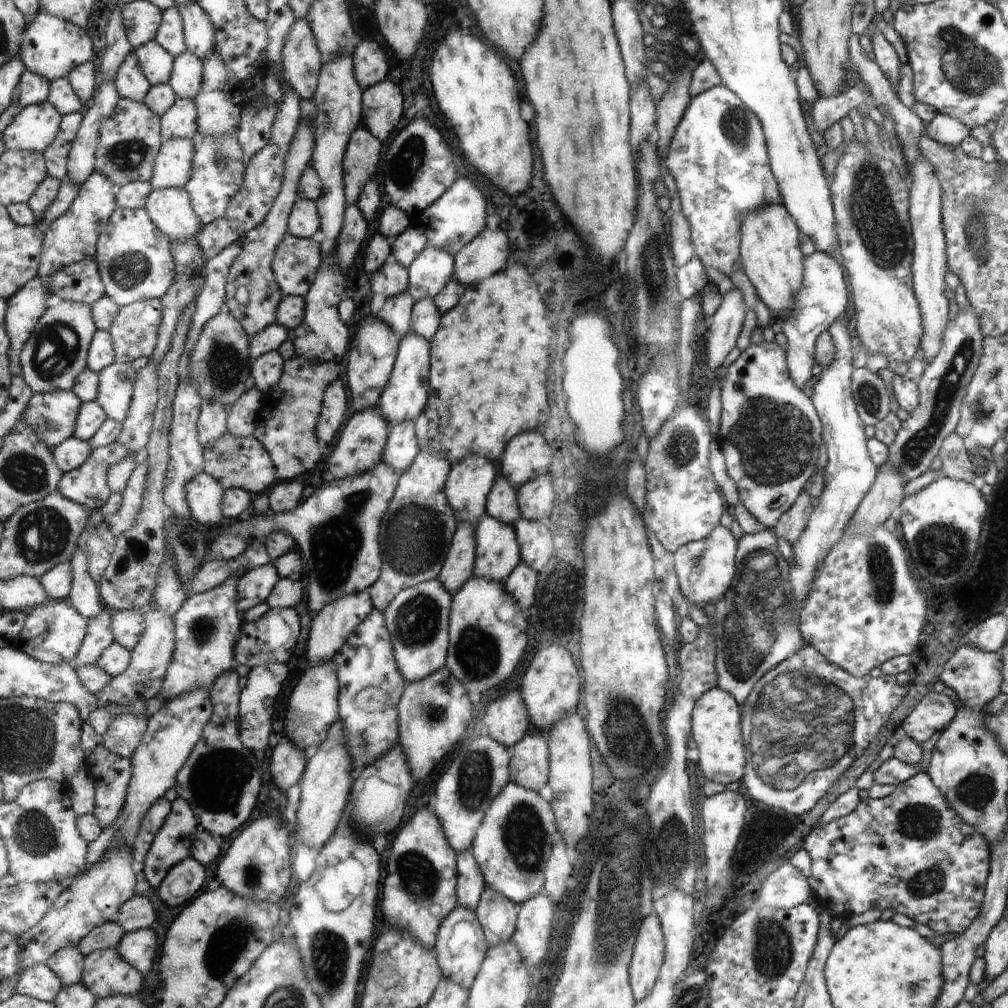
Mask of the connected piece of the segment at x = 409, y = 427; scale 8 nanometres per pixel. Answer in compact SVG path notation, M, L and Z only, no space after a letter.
M403 422L390 428L386 453L383 455L383 463L386 466L401 474L412 466L418 452L420 449L415 433L415 422Z

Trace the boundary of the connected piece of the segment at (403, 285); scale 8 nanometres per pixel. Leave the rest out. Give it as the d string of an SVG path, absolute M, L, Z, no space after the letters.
M390 255L380 270L373 272L370 282L373 294L380 294L385 300L403 295L410 287L407 270L394 260L394 255Z

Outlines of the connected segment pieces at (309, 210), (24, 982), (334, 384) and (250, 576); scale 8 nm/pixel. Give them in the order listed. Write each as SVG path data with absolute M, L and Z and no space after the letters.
M297 198L288 218L289 234L310 239L322 226L318 205L315 200Z
M38 963L36 966L25 969L17 992L54 1003L64 987L63 980L48 963Z
M342 379L333 380L324 391L323 408L318 424L320 440L328 444L344 424L344 416L348 408L349 396L346 396L346 388Z
M273 562L245 572L239 582L240 612L246 612L252 606L265 602L278 580L280 577Z

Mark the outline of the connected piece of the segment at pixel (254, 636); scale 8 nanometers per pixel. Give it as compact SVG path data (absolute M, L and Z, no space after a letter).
M270 608L262 617L253 622L244 621L236 647L237 664L259 667L270 663L288 663L300 634L300 618L294 608Z

